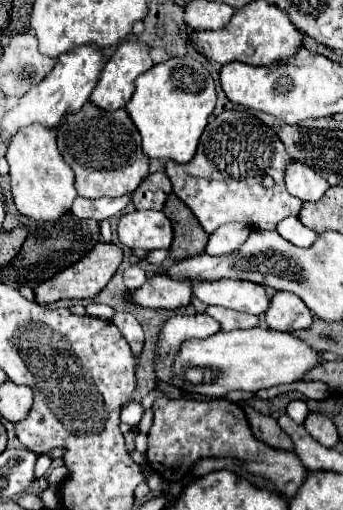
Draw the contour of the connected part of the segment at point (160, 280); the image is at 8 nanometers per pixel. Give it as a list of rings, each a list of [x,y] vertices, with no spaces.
[[[151,275],[141,289],[135,289],[129,299],[143,307],[153,309],[179,309],[191,301],[191,283],[177,281],[167,275]]]

